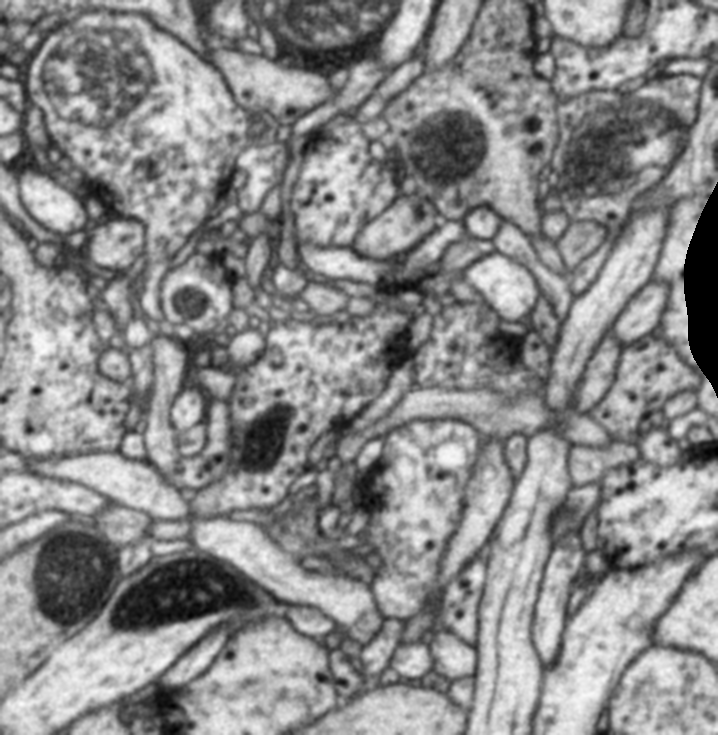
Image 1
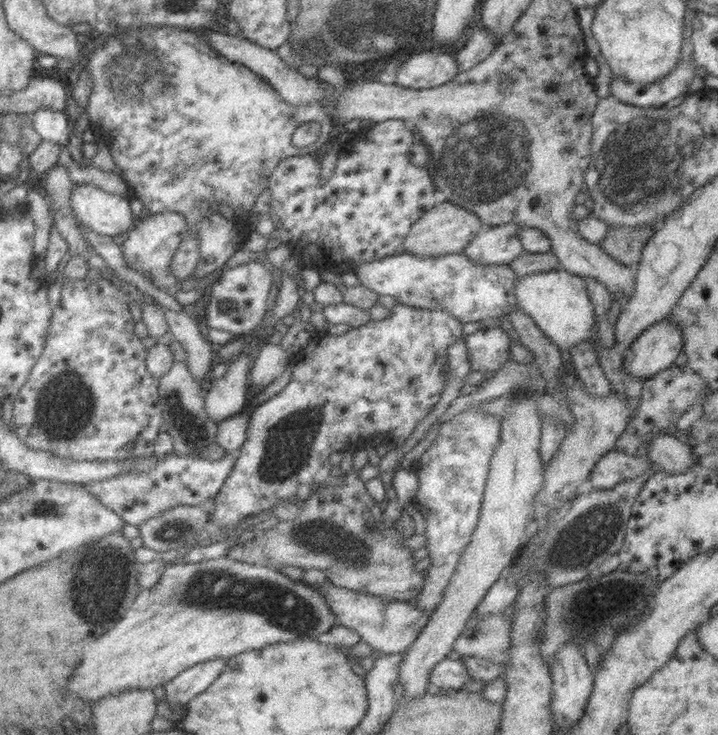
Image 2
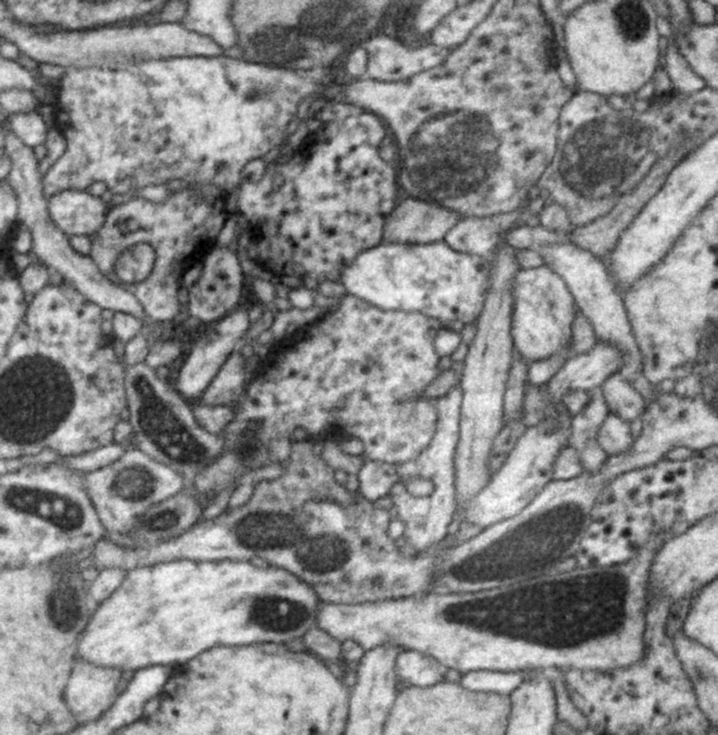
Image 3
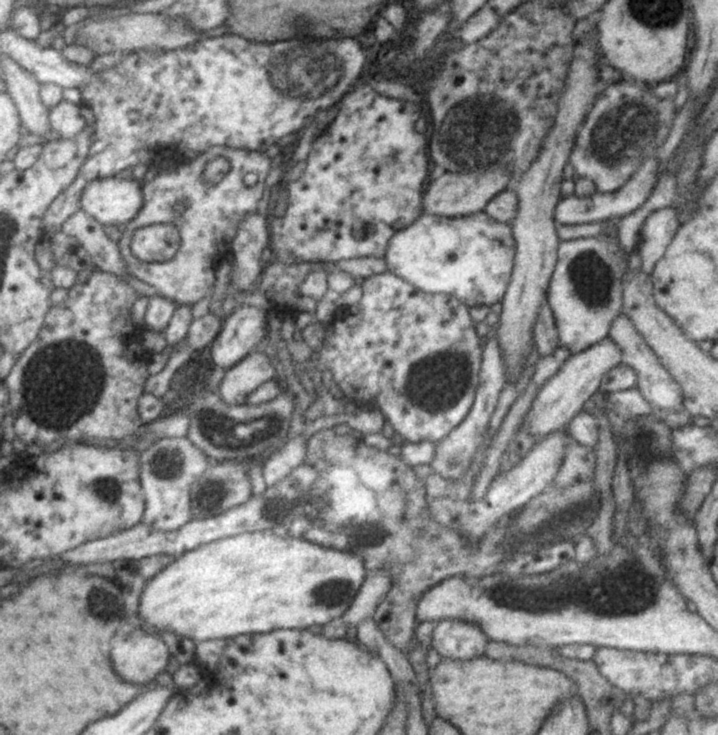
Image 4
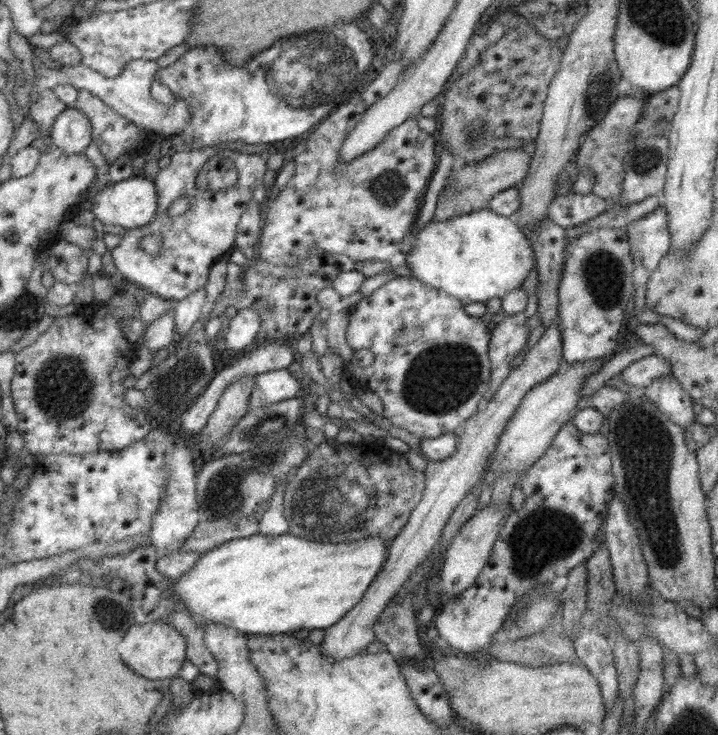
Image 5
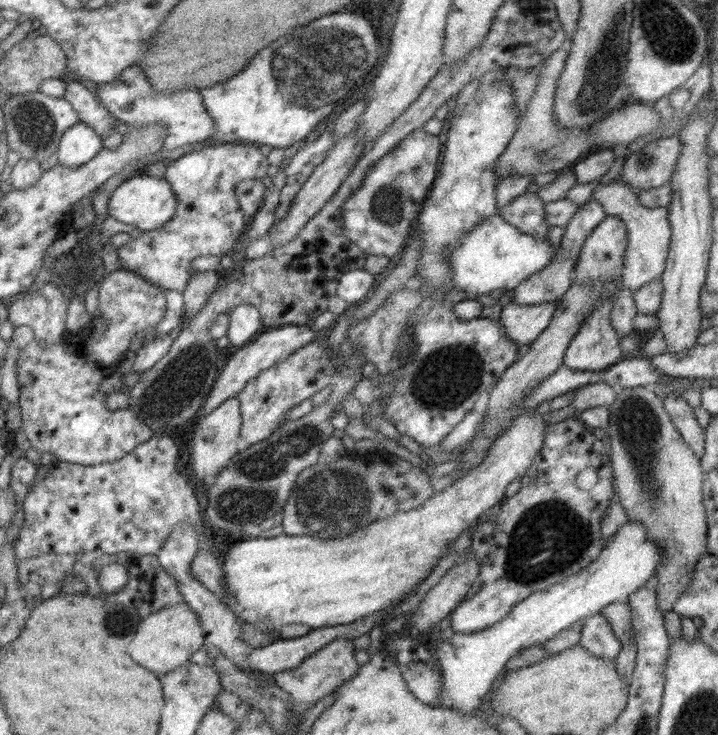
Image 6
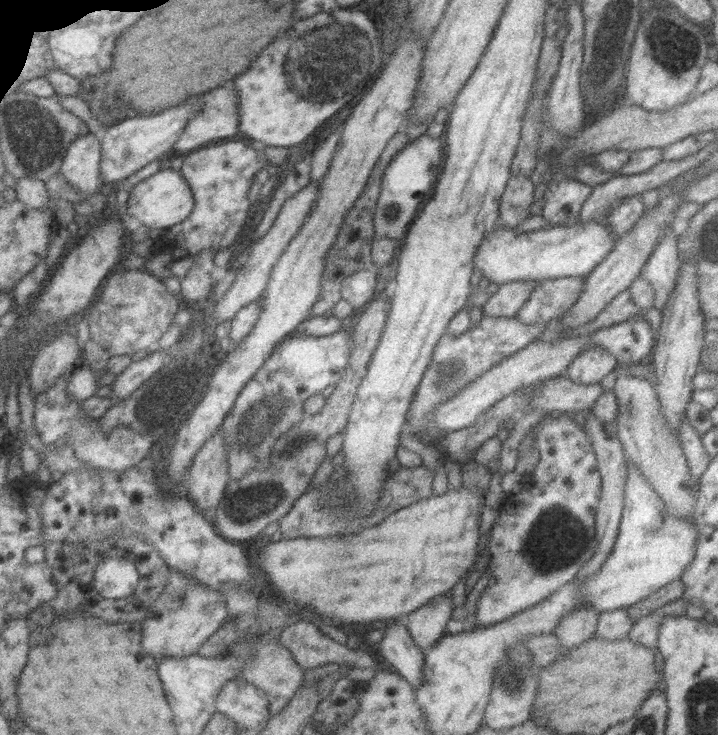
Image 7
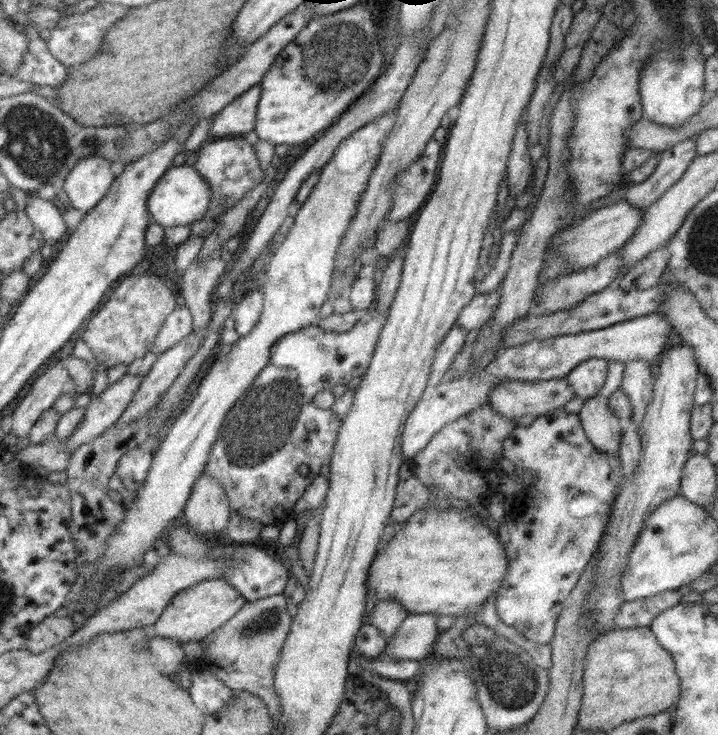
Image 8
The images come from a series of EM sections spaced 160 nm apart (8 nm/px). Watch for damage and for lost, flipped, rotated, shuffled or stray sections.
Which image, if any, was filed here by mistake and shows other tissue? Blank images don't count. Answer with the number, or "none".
none

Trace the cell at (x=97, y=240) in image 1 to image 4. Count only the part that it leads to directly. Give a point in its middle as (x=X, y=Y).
(x=207, y=215)

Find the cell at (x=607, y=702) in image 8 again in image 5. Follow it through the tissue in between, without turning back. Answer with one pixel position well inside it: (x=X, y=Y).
(x=501, y=700)

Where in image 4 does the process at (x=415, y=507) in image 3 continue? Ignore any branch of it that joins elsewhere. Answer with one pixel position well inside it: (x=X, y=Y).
(x=465, y=440)

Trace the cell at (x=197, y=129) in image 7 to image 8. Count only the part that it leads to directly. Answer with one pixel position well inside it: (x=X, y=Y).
(x=236, y=118)

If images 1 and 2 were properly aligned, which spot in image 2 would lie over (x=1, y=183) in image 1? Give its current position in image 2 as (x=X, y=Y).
(x=38, y=177)

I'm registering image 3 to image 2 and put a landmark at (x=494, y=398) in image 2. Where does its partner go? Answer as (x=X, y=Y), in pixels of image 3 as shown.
(x=458, y=393)

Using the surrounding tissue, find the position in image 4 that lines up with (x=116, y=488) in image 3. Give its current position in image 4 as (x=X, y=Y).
(x=147, y=469)

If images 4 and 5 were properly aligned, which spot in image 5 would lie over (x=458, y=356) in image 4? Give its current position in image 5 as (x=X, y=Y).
(x=458, y=356)

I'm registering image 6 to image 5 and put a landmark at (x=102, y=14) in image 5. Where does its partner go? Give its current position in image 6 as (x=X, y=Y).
(x=102, y=14)

